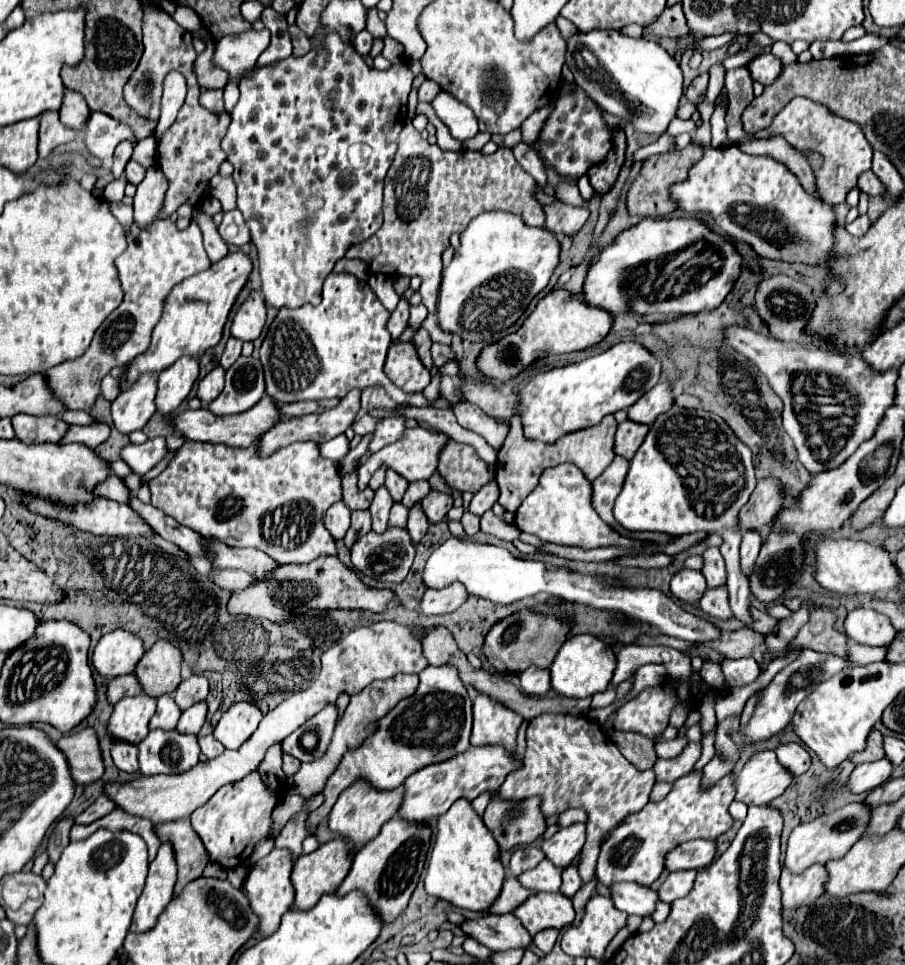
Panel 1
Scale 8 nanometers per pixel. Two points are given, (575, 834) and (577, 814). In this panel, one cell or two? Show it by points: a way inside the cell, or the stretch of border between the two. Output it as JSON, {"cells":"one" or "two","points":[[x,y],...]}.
{"cells":"two","points":[[560,828],[569,827],[570,825],[576,823],[585,824]]}

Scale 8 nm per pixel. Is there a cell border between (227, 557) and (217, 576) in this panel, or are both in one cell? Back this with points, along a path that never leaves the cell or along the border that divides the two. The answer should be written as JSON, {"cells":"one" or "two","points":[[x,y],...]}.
{"cells":"two","points":[[213,568],[242,570],[246,573],[249,573],[250,575],[255,576],[255,578]]}

